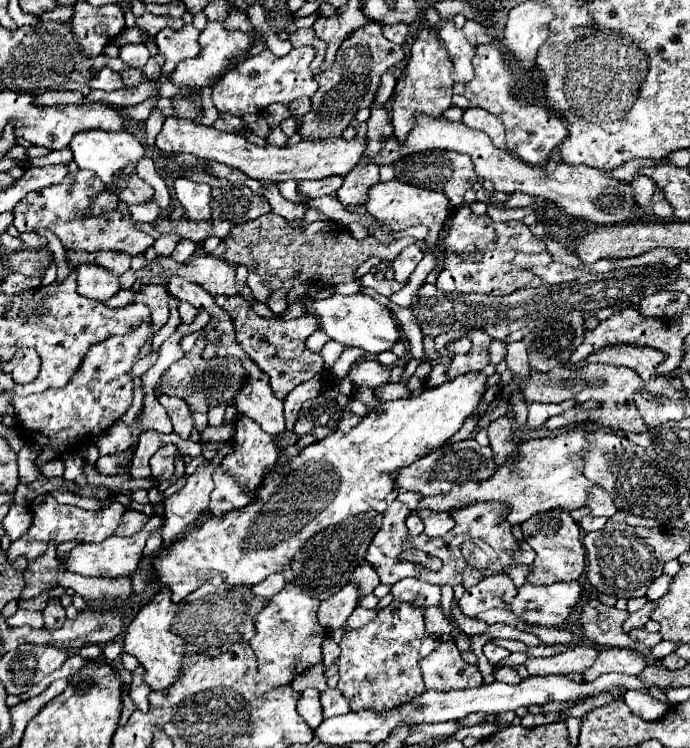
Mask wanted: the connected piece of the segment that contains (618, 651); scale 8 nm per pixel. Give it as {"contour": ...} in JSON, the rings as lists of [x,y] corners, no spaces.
{"contour":[[[605,648],[597,654],[593,666],[585,670],[583,678],[587,682],[591,682],[591,680],[597,680],[599,676],[609,674],[609,672],[637,676],[643,672],[643,668],[645,668],[645,660],[639,652],[627,650],[627,648]]]}

